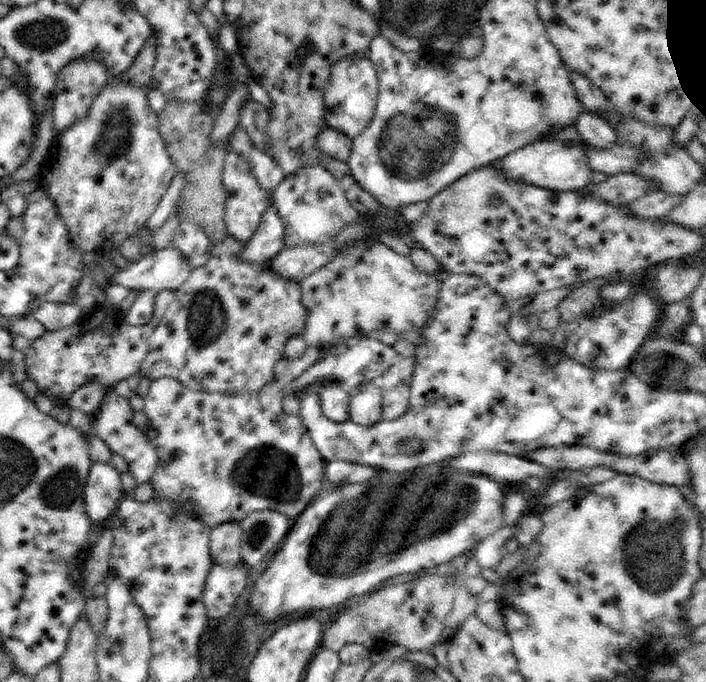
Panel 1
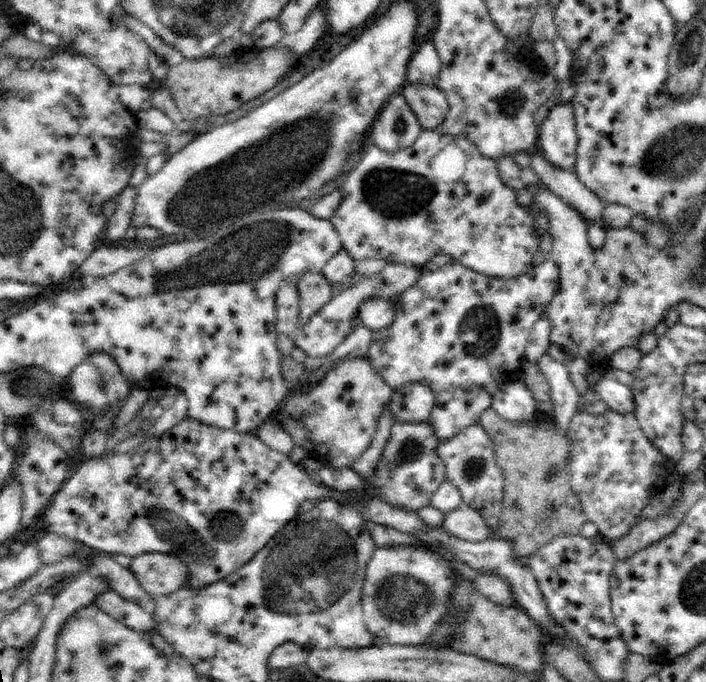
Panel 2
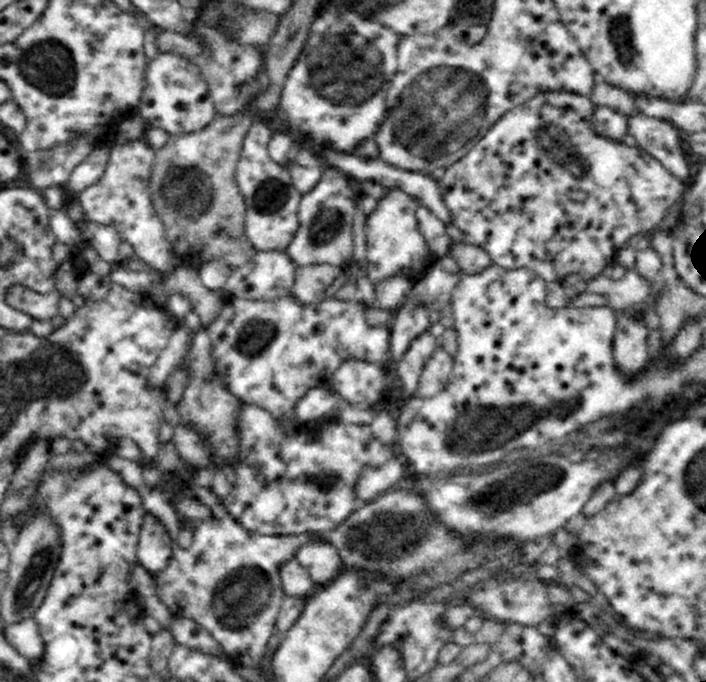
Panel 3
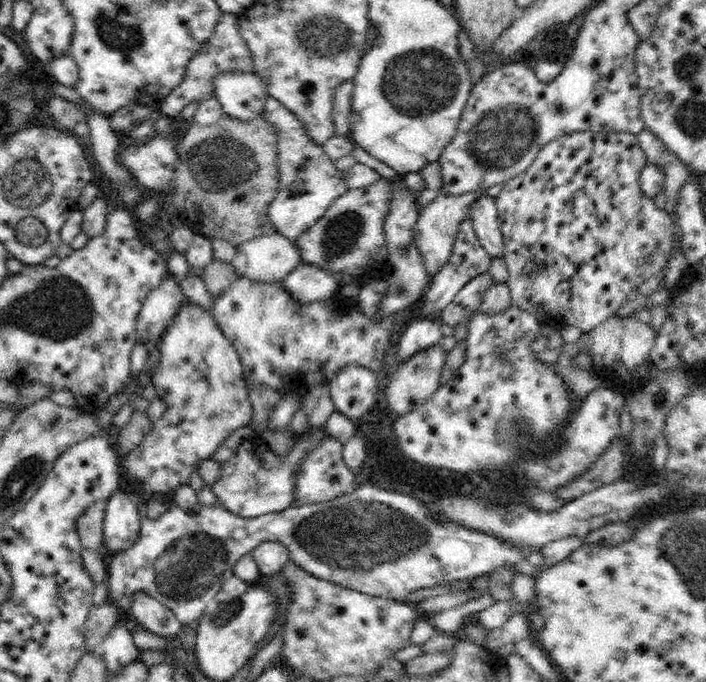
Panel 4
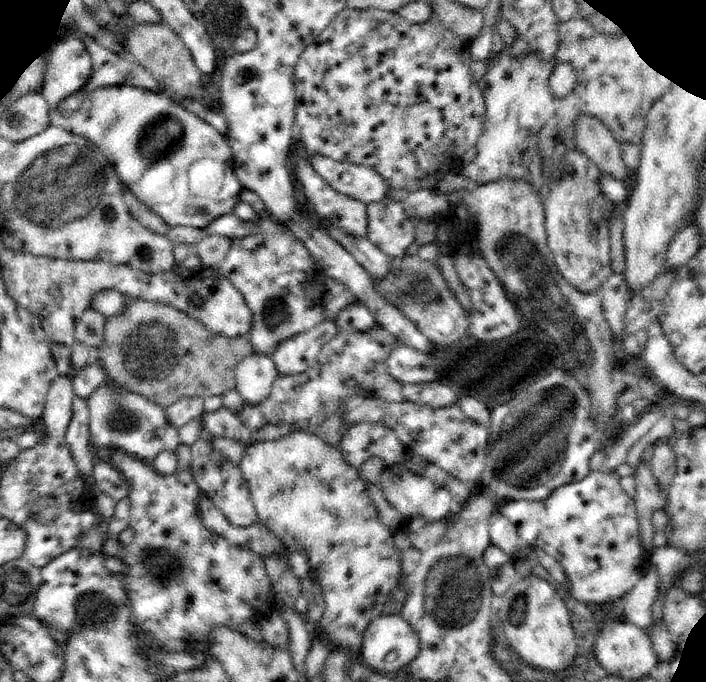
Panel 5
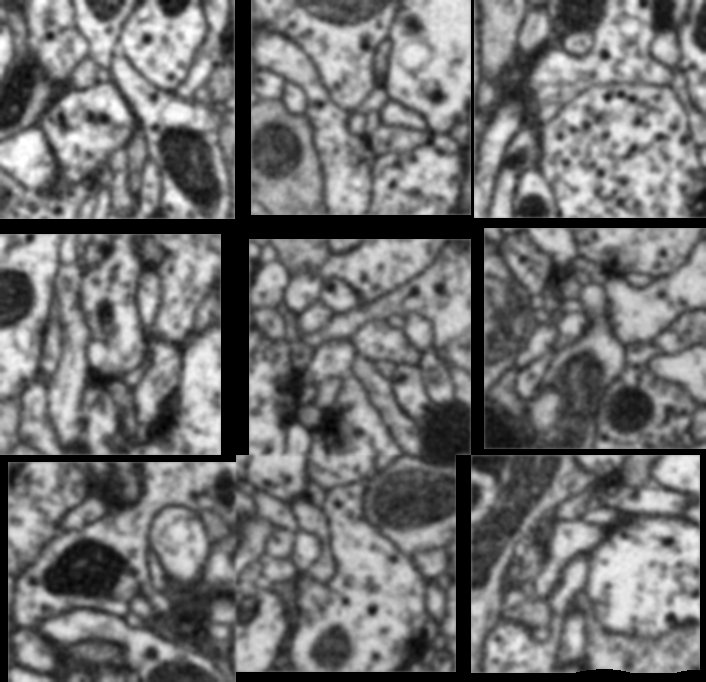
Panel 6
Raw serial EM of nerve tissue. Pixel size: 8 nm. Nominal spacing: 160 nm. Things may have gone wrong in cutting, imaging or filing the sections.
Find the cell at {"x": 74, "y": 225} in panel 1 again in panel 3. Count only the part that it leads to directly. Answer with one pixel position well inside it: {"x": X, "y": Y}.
{"x": 122, "y": 200}

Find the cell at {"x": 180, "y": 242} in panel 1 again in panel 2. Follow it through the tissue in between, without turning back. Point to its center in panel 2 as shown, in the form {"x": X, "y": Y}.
{"x": 513, "y": 401}

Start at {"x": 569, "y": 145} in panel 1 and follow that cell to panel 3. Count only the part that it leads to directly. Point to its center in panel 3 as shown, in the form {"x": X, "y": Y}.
{"x": 606, "y": 122}

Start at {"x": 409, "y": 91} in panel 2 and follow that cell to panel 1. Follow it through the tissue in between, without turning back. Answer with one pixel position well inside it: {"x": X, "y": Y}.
{"x": 224, "y": 546}

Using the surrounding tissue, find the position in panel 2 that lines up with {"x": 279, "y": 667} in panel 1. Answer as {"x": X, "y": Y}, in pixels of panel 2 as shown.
{"x": 352, "y": 8}

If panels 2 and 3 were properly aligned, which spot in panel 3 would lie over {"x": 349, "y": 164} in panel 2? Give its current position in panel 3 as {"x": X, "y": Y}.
{"x": 368, "y": 509}

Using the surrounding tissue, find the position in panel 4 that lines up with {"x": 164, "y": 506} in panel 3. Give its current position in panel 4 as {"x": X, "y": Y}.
{"x": 137, "y": 466}

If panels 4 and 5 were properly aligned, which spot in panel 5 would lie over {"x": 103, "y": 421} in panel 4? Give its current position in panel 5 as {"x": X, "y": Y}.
{"x": 286, "y": 608}

